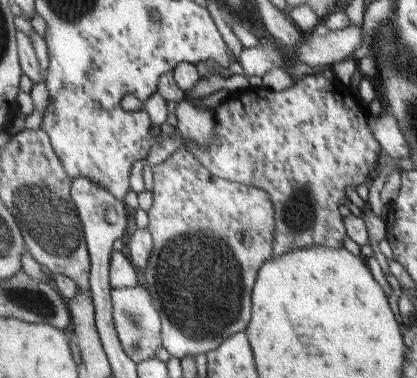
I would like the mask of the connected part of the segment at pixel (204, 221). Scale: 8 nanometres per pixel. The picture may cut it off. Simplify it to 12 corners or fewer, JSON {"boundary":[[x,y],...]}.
{"boundary":[[185,144],[151,170],[141,279],[170,356],[251,322],[274,201]]}

